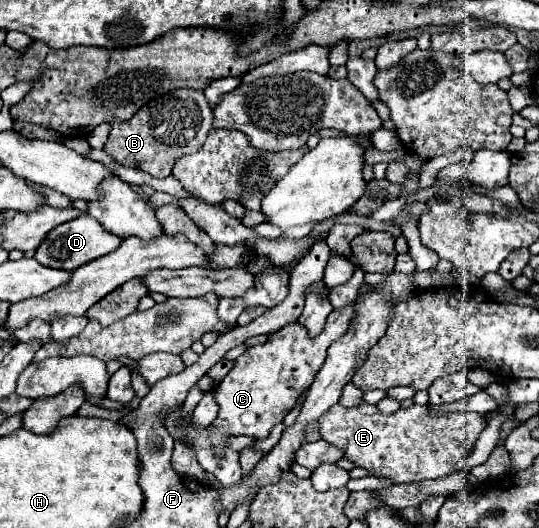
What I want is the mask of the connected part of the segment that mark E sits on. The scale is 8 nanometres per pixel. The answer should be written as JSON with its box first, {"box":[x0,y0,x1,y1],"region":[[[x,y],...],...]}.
{"box":[321,404,485,484],"region":[[[341,404],[331,406],[321,418],[321,436],[325,442],[345,450],[355,466],[365,468],[369,476],[387,478],[391,484],[435,480],[449,476],[455,464],[463,460],[475,446],[481,430],[485,428],[483,414],[457,412],[439,416],[429,406],[411,406],[397,410],[395,414],[381,414],[377,406],[361,404],[355,408],[343,408]]]}

